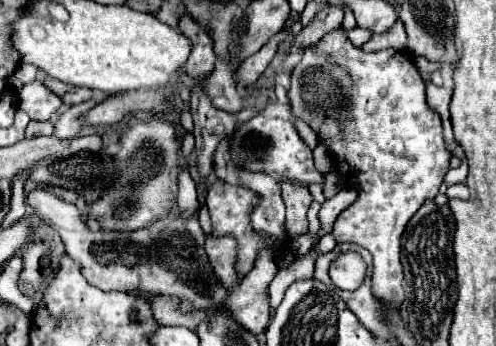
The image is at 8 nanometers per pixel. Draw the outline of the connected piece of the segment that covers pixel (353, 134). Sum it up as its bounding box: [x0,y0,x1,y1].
[288,26,452,308]

